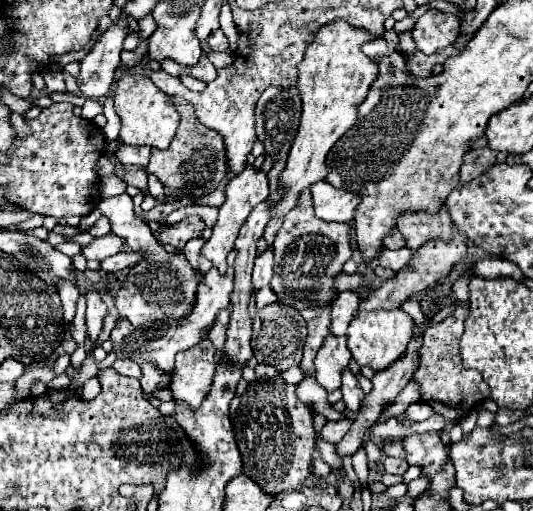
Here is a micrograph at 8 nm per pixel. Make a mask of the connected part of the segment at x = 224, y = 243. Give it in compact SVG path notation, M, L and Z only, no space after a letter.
M246 164L242 174L238 174L236 178L232 178L228 182L228 186L226 186L226 202L220 206L218 222L212 228L212 236L206 240L206 244L202 248L202 256L206 256L212 262L214 268L218 268L220 272L226 272L226 256L234 248L234 240L238 238L238 232L240 232L242 224L246 222L246 218L250 216L254 206L258 206L262 200L266 200L268 194L270 194L270 188L268 188L266 174L254 170L254 166L250 166L250 164Z

